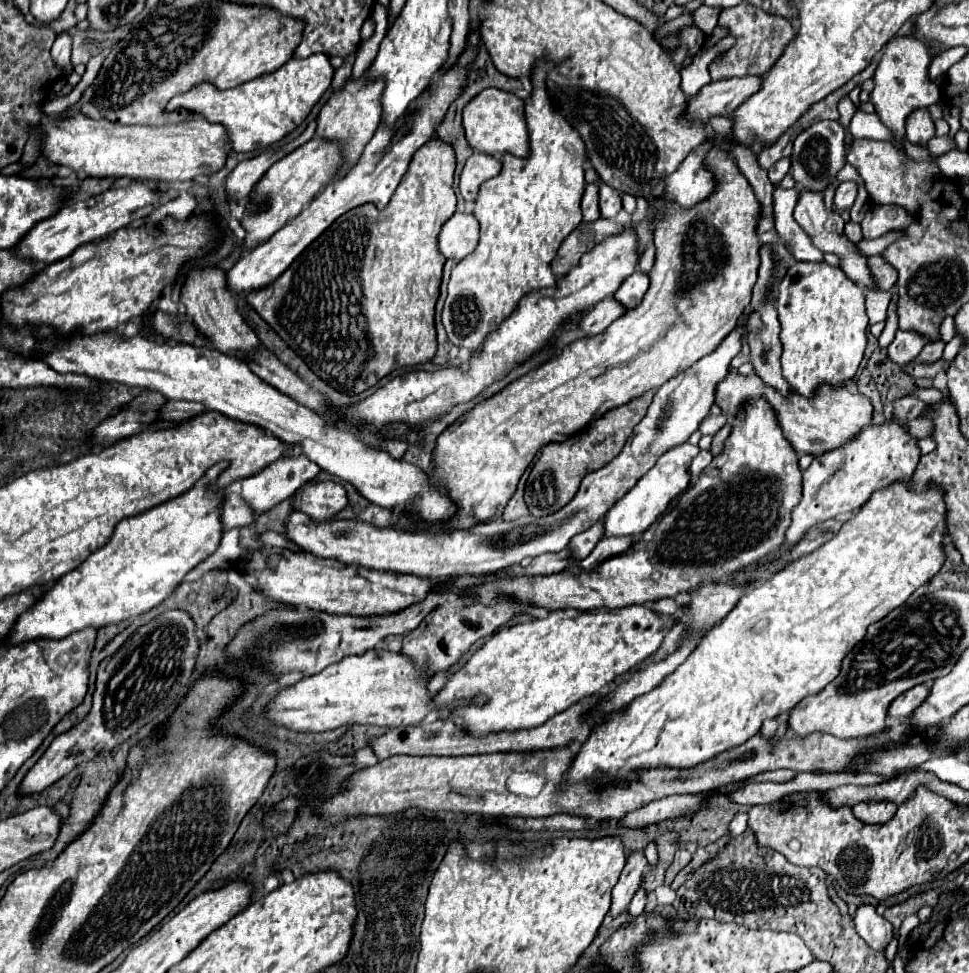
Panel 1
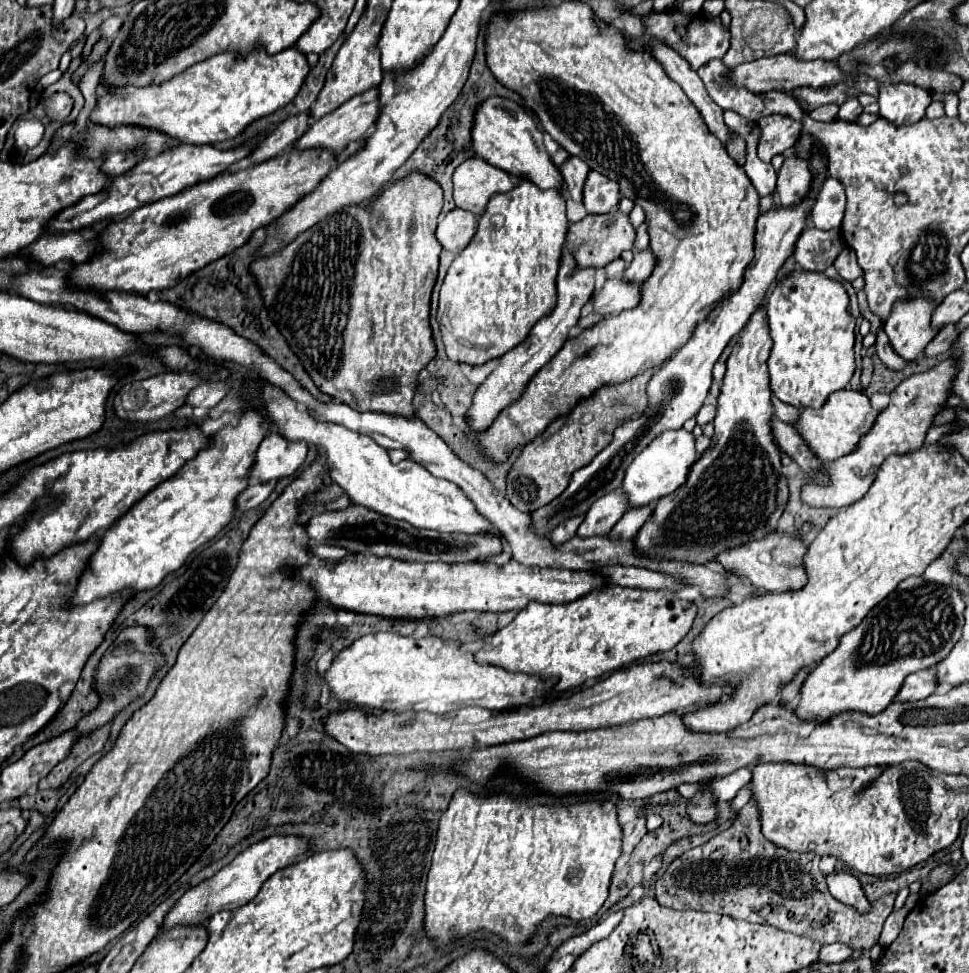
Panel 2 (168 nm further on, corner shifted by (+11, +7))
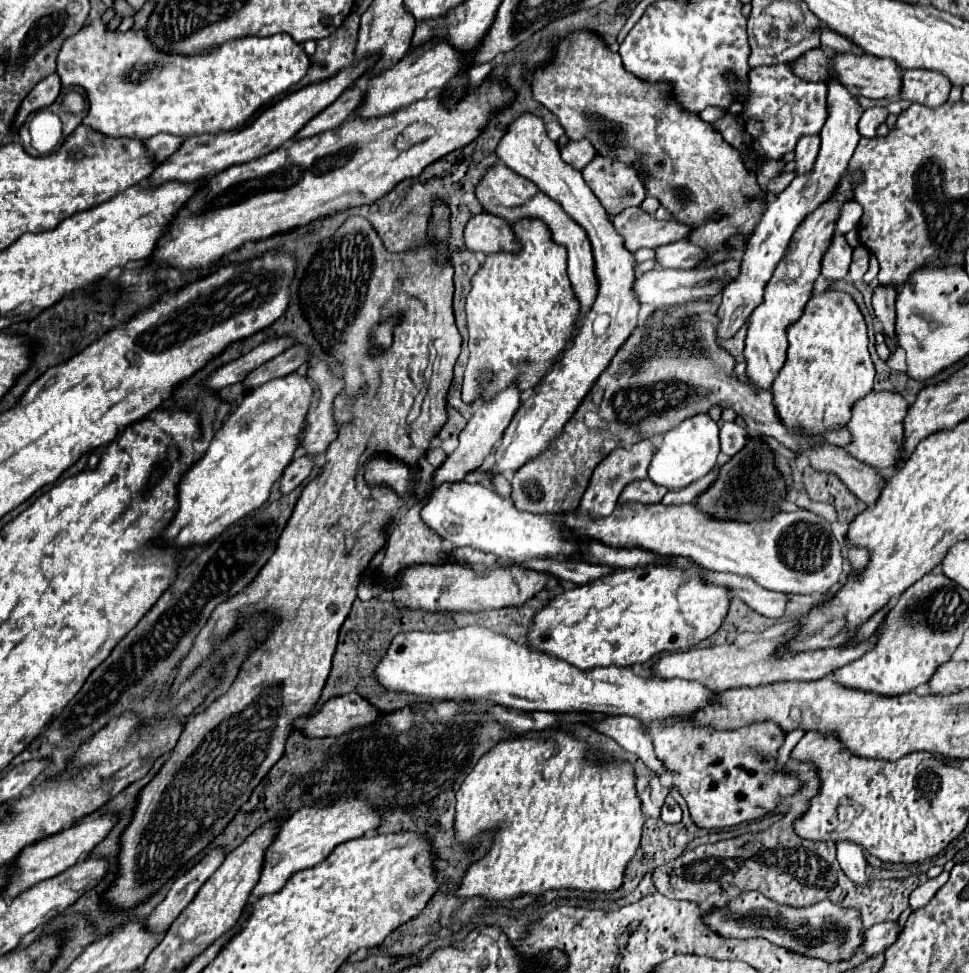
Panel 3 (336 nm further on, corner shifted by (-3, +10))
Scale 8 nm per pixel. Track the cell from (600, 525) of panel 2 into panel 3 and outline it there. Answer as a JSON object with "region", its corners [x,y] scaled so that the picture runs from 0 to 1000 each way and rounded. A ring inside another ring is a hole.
{"region":[[[664,492],[664,494],[655,494],[651,498],[647,498],[647,503],[643,503],[641,511],[639,511],[639,519],[643,519],[645,515],[657,515],[657,517],[680,517],[684,513],[684,509],[688,507],[688,503],[676,498],[672,492]]]}

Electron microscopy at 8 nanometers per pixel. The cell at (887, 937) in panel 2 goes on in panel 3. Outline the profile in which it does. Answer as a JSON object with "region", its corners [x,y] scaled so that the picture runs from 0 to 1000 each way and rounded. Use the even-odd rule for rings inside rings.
{"region":[[[973,895],[969,901],[959,903],[957,908],[948,910],[948,912],[940,918],[940,922],[938,922],[938,930],[940,930],[940,934],[946,934],[946,932],[957,930],[957,928],[963,924],[963,920],[967,918],[967,914],[971,914],[971,910],[973,910],[977,903],[979,903],[979,897]]]}

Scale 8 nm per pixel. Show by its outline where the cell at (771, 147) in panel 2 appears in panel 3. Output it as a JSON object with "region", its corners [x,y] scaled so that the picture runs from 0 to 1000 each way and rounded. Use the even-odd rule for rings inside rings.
{"region":[[[816,65],[810,67],[798,67],[798,69],[779,69],[773,75],[773,102],[767,108],[767,116],[765,122],[769,128],[770,136],[783,147],[783,151],[787,153],[787,157],[794,163],[806,163],[810,157],[820,153],[820,147],[829,141],[829,139],[841,139],[847,135],[847,131],[853,124],[853,87],[849,83],[839,85],[839,83],[831,83],[827,79],[822,79],[818,75]]]}

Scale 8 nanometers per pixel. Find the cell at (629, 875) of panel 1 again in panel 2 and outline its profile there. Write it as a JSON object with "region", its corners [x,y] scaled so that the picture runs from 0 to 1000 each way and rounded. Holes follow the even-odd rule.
{"region":[[[657,839],[653,845],[647,845],[643,849],[643,878],[649,880],[653,876],[653,872],[662,865],[662,861],[666,859],[668,851],[666,851],[666,841],[664,839]]]}

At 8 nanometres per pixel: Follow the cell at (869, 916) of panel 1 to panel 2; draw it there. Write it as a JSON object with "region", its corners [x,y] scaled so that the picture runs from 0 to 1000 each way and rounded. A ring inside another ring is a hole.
{"region":[[[858,896],[853,900],[853,911],[856,917],[862,925],[868,925],[870,929],[886,935],[889,939],[897,939],[899,937],[899,929],[891,919],[891,913],[886,909],[886,904],[880,898],[874,896]]]}

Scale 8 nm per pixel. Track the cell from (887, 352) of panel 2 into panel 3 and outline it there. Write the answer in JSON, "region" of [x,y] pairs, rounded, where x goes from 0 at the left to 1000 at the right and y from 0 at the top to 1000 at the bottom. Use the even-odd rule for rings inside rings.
{"region":[[[905,293],[899,305],[899,313],[903,320],[903,326],[911,332],[913,342],[924,348],[924,301],[926,295],[924,293]]]}

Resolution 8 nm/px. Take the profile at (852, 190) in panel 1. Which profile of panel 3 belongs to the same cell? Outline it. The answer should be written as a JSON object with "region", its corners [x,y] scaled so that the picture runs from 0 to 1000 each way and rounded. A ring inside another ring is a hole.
{"region":[[[876,207],[868,215],[868,221],[866,221],[866,227],[864,227],[864,237],[868,242],[872,242],[874,237],[882,235],[889,227],[889,221],[891,221],[891,213],[884,207]]]}

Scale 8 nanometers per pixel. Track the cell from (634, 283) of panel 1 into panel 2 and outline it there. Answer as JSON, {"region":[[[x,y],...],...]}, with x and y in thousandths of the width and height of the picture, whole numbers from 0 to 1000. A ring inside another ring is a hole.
{"region":[[[664,257],[664,259],[655,259],[653,269],[645,275],[643,280],[643,288],[645,290],[666,290],[674,277],[674,259],[672,257]]]}

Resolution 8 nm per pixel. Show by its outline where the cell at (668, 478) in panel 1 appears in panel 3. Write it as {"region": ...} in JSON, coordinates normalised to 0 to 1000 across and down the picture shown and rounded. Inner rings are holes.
{"region":[[[732,424],[715,427],[684,447],[684,453],[670,478],[670,492],[674,492],[678,498],[684,498],[688,503],[709,501],[721,490],[728,490],[740,478],[740,468],[742,468],[740,433],[736,433]]]}

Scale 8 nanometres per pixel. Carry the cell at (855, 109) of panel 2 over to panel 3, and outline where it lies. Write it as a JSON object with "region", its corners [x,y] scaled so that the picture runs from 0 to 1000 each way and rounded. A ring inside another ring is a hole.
{"region":[[[901,110],[895,112],[886,124],[886,137],[891,141],[905,141],[905,131],[913,126],[917,114],[913,110]]]}

